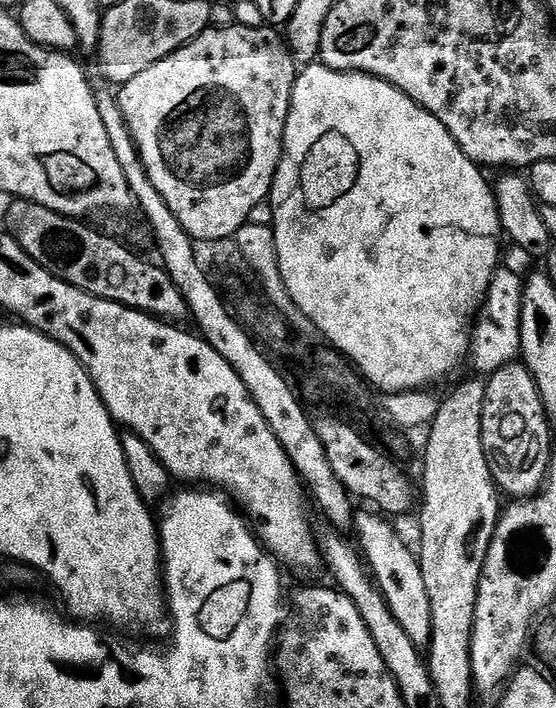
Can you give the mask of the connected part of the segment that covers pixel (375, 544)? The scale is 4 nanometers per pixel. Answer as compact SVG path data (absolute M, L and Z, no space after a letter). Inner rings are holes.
M359 511L355 515L355 533L358 532L363 559L370 564L369 569L376 586L406 634L419 648L427 647L432 638L431 602L429 600L423 570L417 553L404 542L383 515Z

